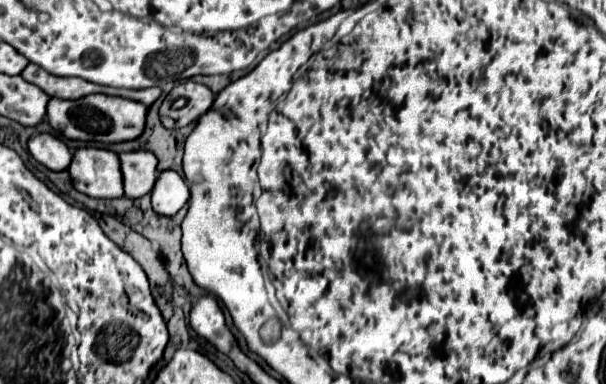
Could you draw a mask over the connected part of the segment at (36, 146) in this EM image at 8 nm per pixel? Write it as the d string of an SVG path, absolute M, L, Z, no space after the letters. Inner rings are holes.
M49 133L31 137L29 151L41 165L45 165L51 171L65 171L73 159L73 153L69 151L69 147L61 139Z

